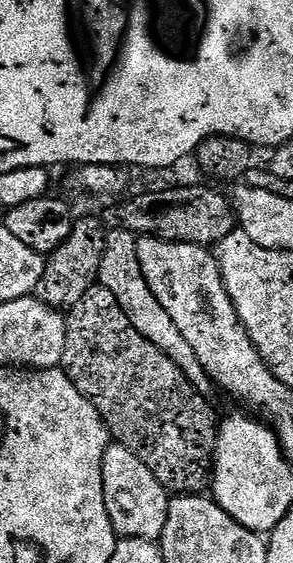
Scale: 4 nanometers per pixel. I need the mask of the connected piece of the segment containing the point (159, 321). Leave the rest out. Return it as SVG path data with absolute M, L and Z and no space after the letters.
M112 229L107 233L107 242L99 268L98 284L113 291L113 295L117 299L121 311L125 311L129 323L133 323L133 327L137 327L137 331L141 331L141 335L145 335L145 339L149 339L149 343L153 343L153 347L157 347L157 351L165 351L165 355L169 355L169 359L173 359L173 363L177 363L177 367L181 369L181 375L185 375L185 379L189 379L189 383L197 393L208 399L214 398L214 393L217 393L215 382L211 380L205 367L201 367L201 359L197 359L197 351L193 351L193 347L189 347L189 342L186 341L185 335L181 335L177 323L173 323L173 319L169 319L169 311L165 311L165 307L161 307L157 295L153 295L153 291L141 271L141 263L137 259L137 237L134 233L119 229Z

